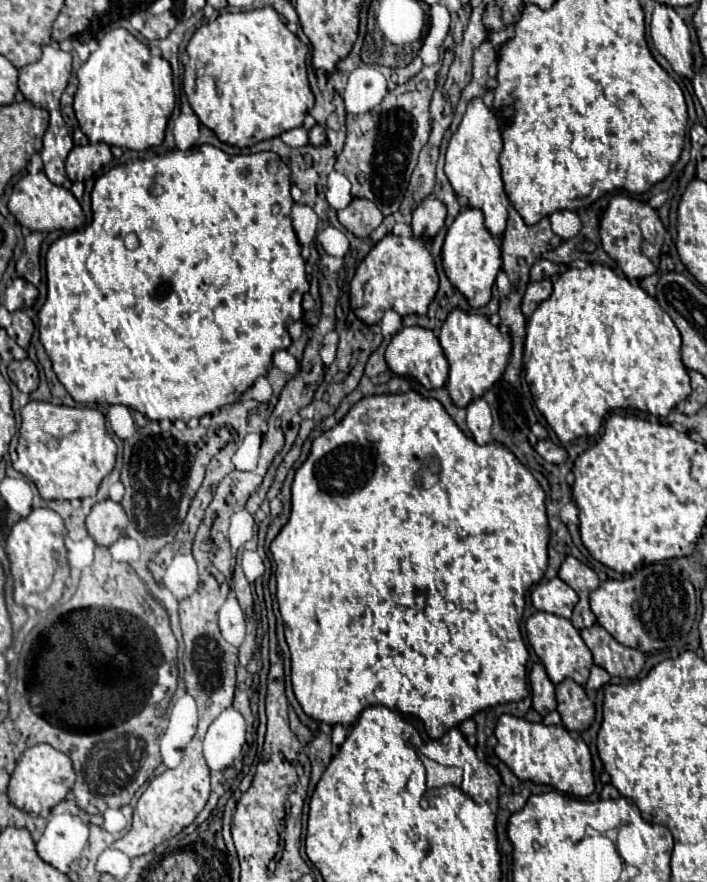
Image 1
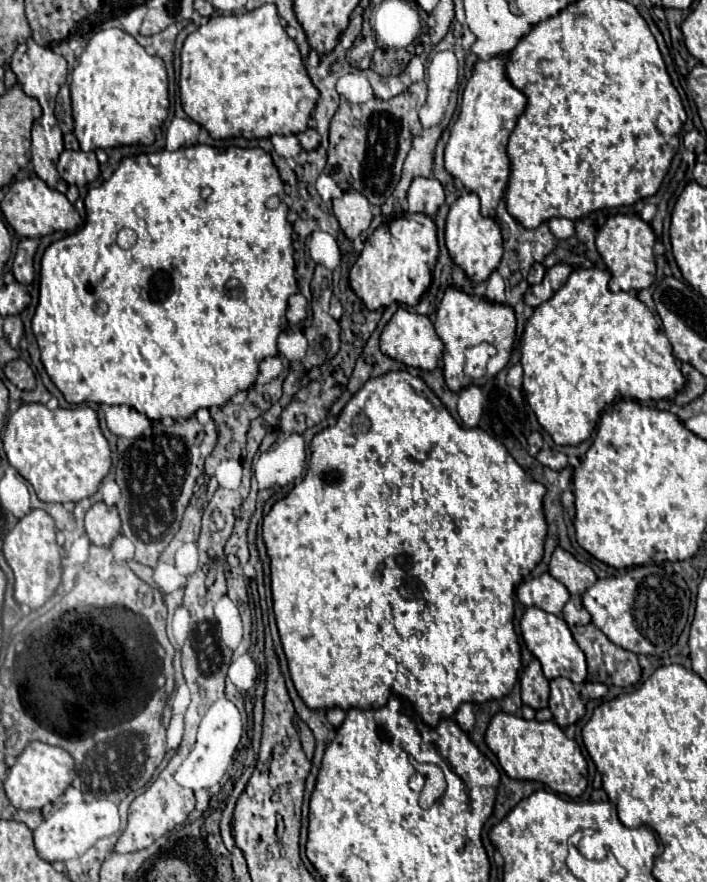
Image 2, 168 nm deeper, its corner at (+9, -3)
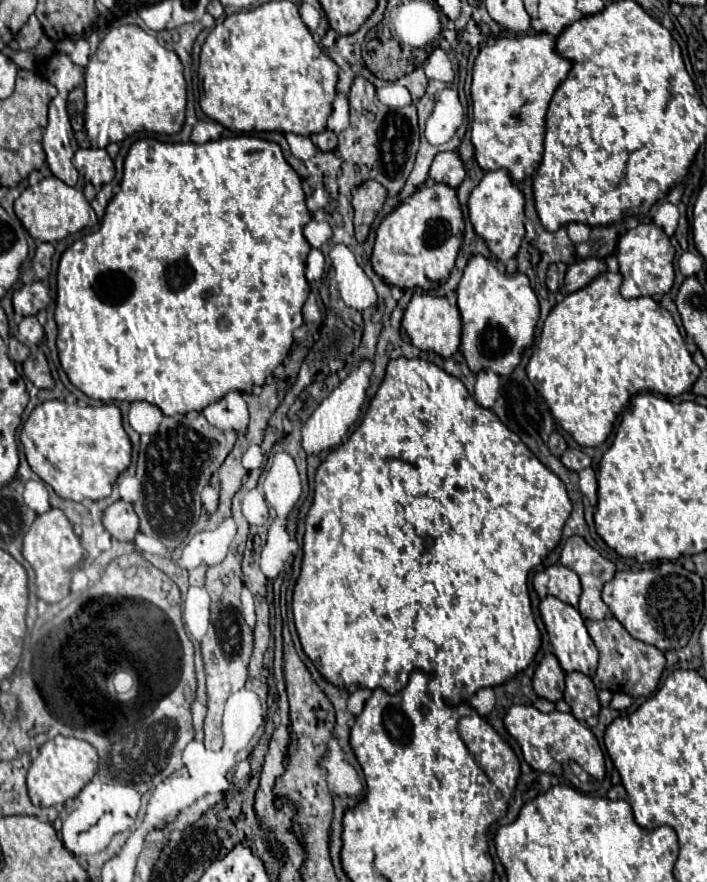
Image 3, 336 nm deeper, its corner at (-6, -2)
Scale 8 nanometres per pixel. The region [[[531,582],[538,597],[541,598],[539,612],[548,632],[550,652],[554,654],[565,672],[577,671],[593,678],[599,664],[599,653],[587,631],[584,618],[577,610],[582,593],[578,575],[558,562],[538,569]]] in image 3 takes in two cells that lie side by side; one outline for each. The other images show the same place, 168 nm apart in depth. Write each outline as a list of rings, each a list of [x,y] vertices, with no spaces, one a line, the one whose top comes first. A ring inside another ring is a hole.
[[[560,562],[538,569],[531,582],[538,597],[557,597],[572,607],[579,607],[582,593],[580,579],[574,571]]]
[[[547,596],[541,598],[539,603],[541,620],[546,625],[548,640],[551,643],[550,652],[554,654],[565,672],[580,672],[593,678],[599,664],[599,653],[596,644],[587,631],[585,620],[577,608],[560,601],[557,597]]]

